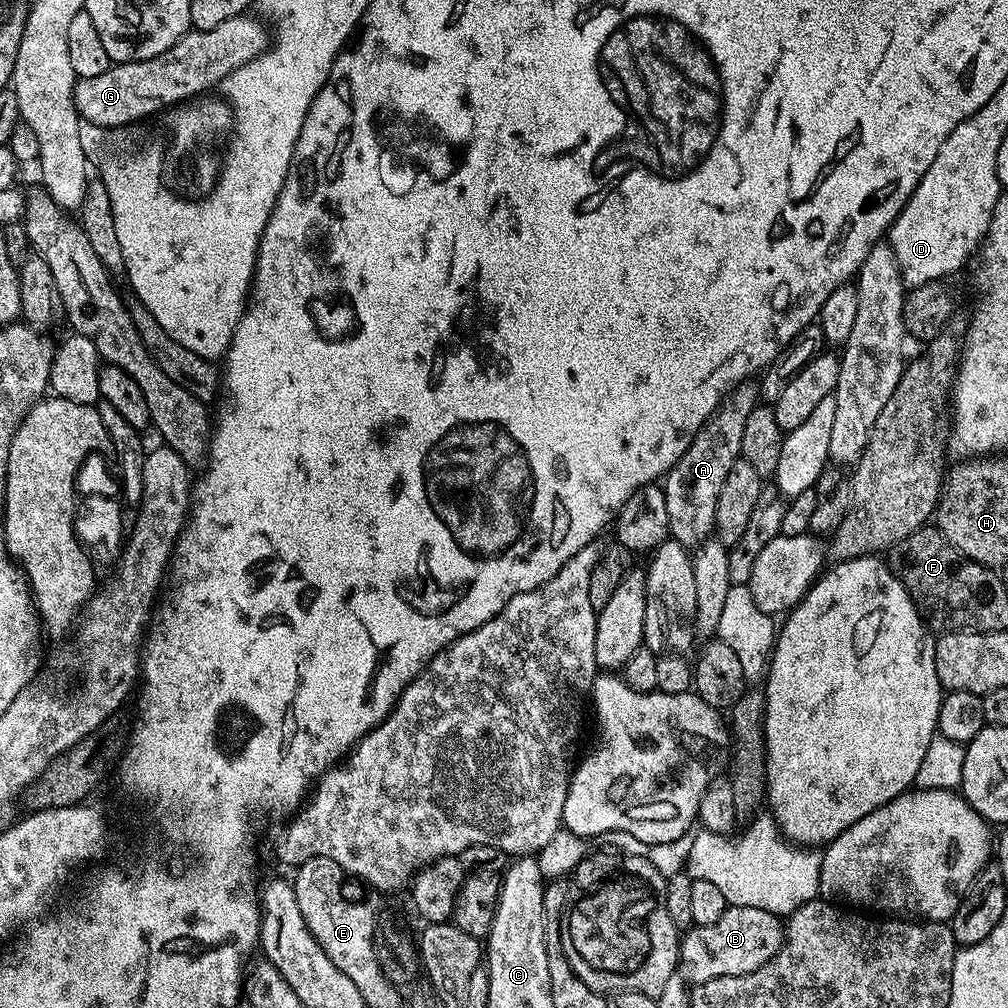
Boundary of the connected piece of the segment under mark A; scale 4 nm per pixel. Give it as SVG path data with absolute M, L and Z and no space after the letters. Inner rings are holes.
M745 382L732 389L716 408L716 413L693 436L686 454L663 477L662 487L666 498L668 535L682 547L695 550L713 535L718 510L718 494L726 483L730 466L741 459L742 433L750 410L758 407L758 388L755 383Z

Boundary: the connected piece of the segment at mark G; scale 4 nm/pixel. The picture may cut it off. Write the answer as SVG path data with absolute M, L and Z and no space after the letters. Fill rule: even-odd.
M235 16L230 22L222 22L222 26L214 26L214 30L209 32L189 30L177 44L170 46L170 50L154 58L113 63L106 74L77 79L72 97L81 121L111 130L152 116L163 108L171 109L181 102L203 97L207 88L215 89L230 74L234 74L234 70L249 64L267 50L269 29L263 19L253 16Z

